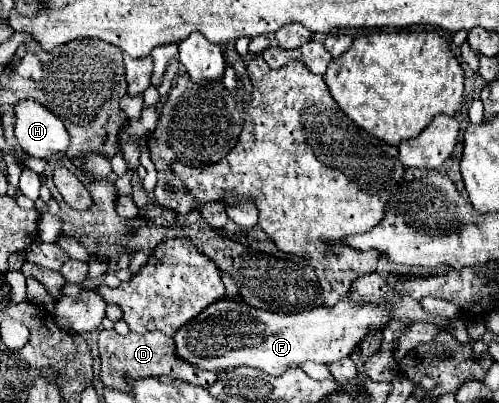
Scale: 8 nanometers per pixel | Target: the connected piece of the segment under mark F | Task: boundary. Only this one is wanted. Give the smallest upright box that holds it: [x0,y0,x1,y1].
[173,296,389,376]

